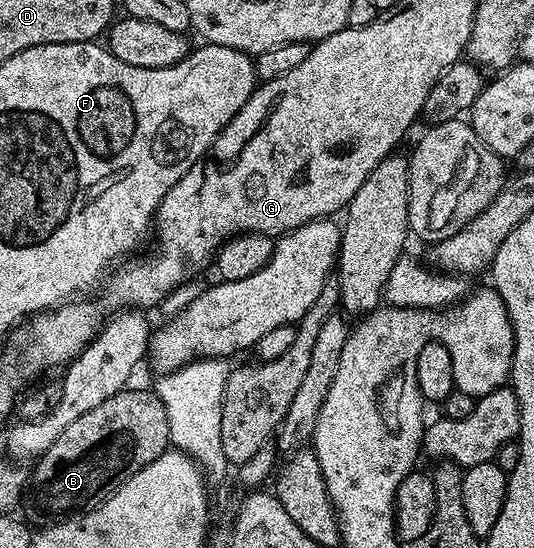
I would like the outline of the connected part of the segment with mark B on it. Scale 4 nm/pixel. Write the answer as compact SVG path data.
M132 389L120 390L110 396L110 400L102 400L98 408L90 408L86 416L78 416L78 420L74 420L74 424L70 424L70 428L66 428L66 432L62 432L54 444L50 444L47 452L40 455L35 463L36 471L33 469L30 474L30 497L22 506L23 517L33 527L43 528L57 521L58 516L75 516L93 506L99 506L126 479L146 468L146 464L161 458L164 451L169 449L170 424L162 400L151 389Z

